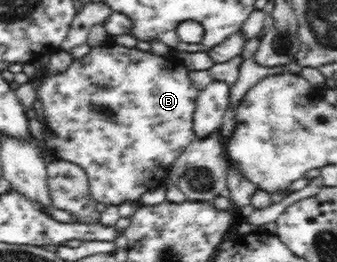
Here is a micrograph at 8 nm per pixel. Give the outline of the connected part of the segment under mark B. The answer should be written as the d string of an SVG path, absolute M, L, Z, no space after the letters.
M114 44L111 46L91 47L90 52L86 56L73 59L70 66L64 72L47 75L40 74L42 80L36 88L36 94L39 100L38 103L42 104L46 126L55 139L51 145L52 152L56 159L73 162L85 169L89 180L89 189L96 202L113 204L114 206L119 206L123 202L139 202L140 196L146 190L164 184L172 163L184 152L184 149L190 142L195 141L196 133L194 133L194 127L192 127L192 114L194 114L196 108L196 98L199 90L194 87L192 80L188 77L188 72L189 69L182 65L175 66L171 58L159 57L151 51L140 51L135 47L127 48Z

